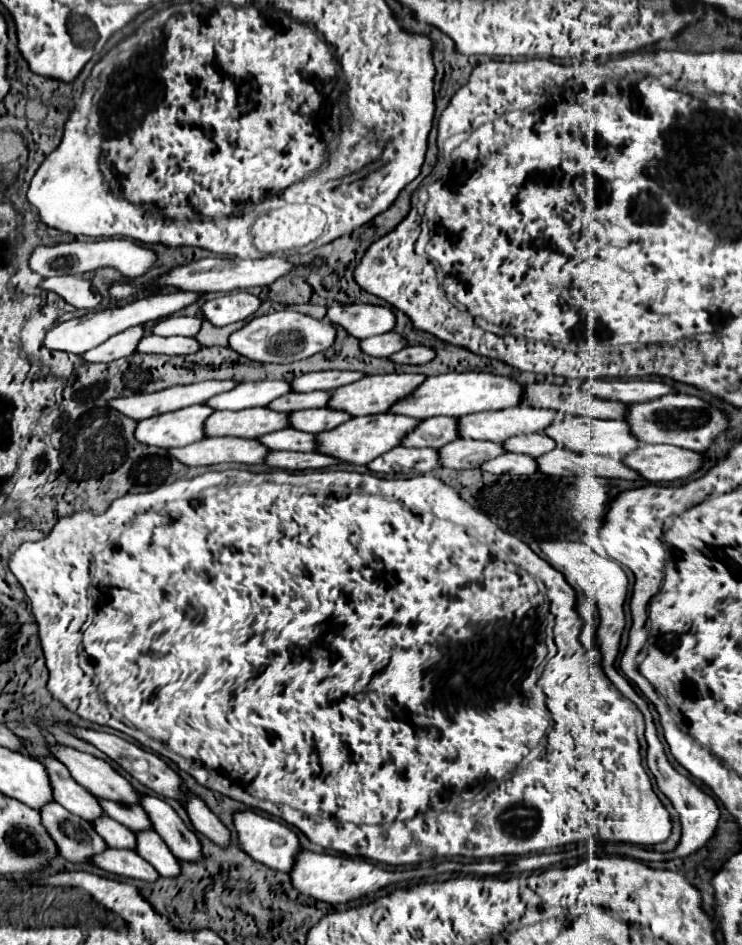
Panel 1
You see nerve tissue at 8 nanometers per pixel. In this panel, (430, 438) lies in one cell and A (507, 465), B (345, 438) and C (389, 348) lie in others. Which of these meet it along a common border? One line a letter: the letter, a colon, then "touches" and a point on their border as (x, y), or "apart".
A: apart
B: touches (411, 432)
C: apart

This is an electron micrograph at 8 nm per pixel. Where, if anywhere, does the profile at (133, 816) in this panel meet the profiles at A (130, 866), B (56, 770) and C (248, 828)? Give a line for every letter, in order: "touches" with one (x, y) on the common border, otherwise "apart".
A: apart
B: touches (102, 806)
C: apart

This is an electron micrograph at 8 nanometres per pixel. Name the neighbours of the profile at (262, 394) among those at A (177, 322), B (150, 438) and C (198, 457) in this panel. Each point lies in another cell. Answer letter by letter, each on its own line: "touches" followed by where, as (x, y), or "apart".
A: apart
B: touches (211, 406)
C: apart

